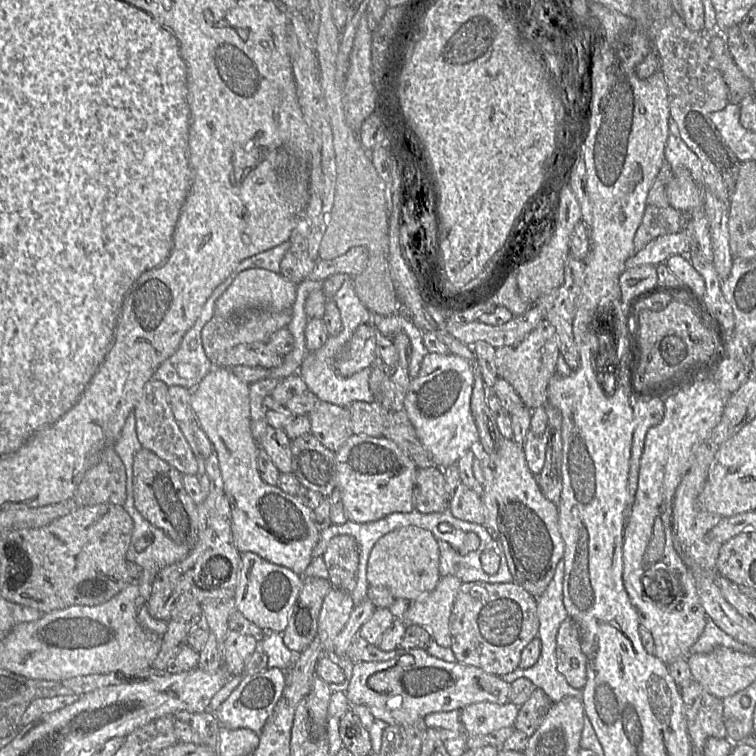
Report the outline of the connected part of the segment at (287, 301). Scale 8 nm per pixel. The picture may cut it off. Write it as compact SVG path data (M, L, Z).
M249 268L241 271L215 302L214 315L230 317L233 314L249 310L264 309L271 312L291 310L296 299L297 284L291 282L279 272L263 268Z

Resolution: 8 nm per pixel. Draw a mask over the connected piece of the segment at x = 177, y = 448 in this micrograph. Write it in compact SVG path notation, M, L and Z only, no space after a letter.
M150 379L144 386L141 397L132 411L136 419L137 438L142 448L155 453L182 475L196 475L198 460L174 418L168 402L168 389L164 382L156 379Z

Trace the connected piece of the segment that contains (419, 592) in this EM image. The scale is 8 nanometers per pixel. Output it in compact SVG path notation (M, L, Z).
M416 526L401 527L382 536L367 559L369 585L388 589L394 599L413 602L434 590L440 577L437 541L430 531Z

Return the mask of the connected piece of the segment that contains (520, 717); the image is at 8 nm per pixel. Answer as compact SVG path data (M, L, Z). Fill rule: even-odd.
M536 689L530 698L519 707L513 729L527 736L532 735L553 703L541 689Z

